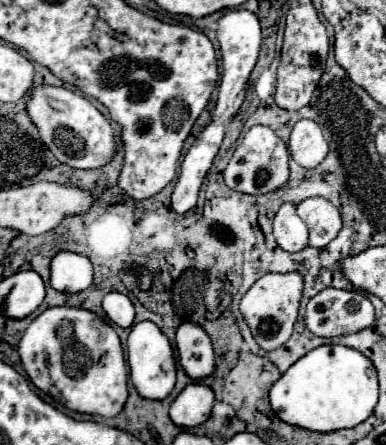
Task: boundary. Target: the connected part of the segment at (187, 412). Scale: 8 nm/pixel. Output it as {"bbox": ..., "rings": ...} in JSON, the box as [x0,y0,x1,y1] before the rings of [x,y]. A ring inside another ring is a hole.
{"bbox":[169,382,215,428],"rings":[[[191,382],[171,404],[169,416],[177,426],[193,428],[203,424],[211,416],[211,408],[215,404],[215,394],[207,384]]]}

